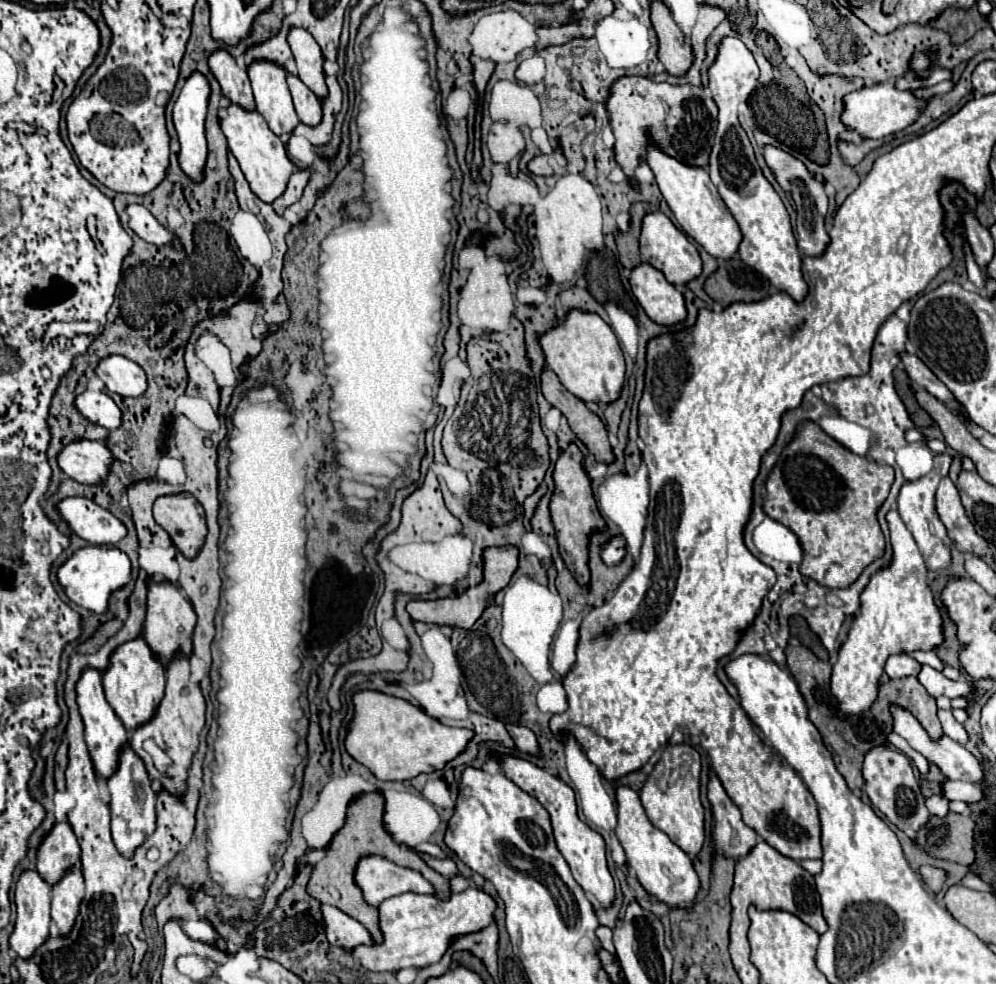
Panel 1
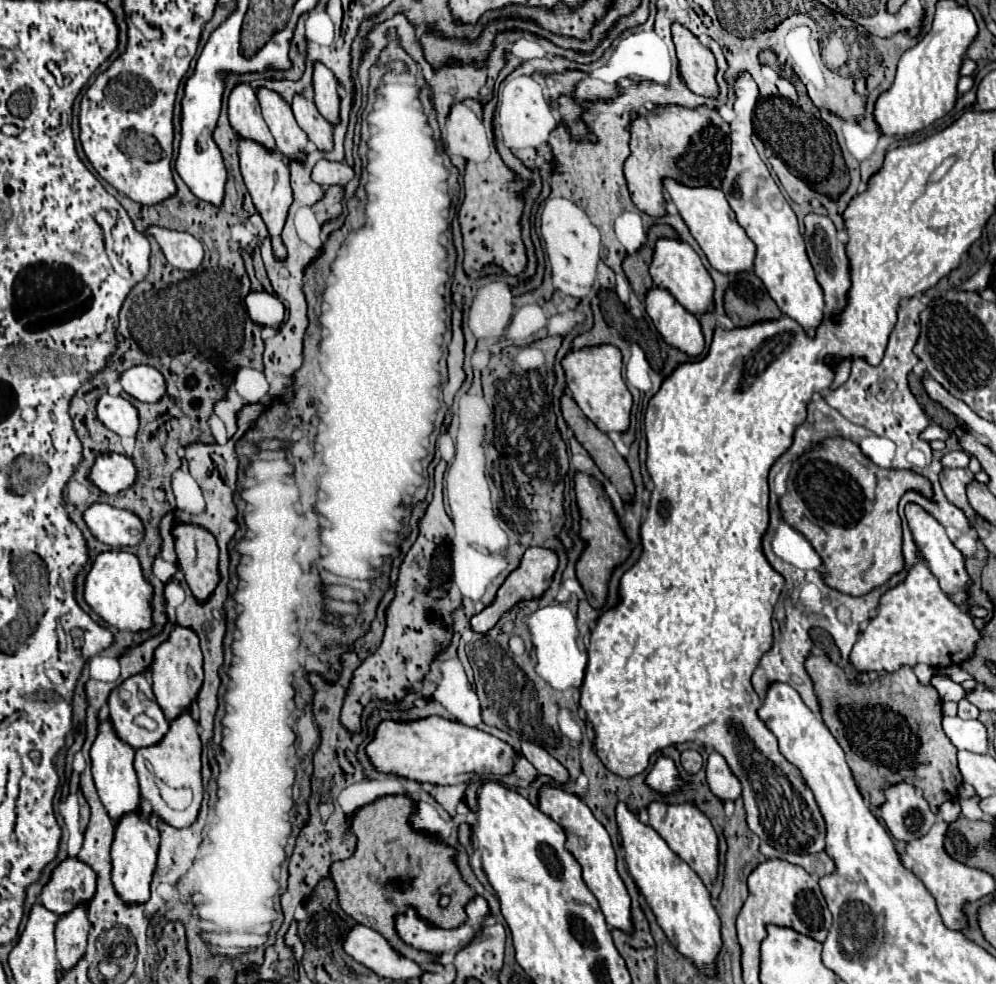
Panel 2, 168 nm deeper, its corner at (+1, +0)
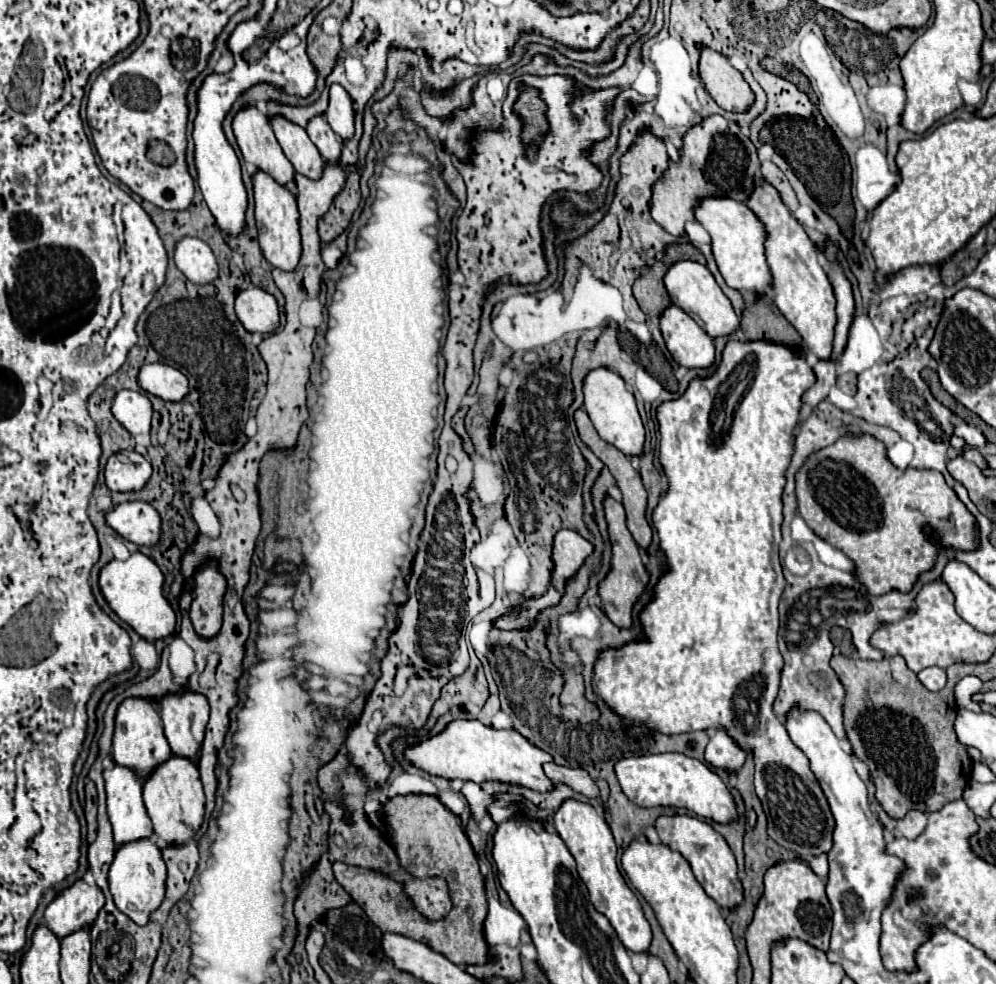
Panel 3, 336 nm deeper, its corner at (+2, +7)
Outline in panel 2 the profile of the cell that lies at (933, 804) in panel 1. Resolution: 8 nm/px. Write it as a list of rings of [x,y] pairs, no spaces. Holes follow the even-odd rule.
[[[955,799],[955,801],[945,801],[943,805],[939,805],[939,819],[941,821],[947,821],[947,823],[951,823],[951,821],[955,821],[957,817],[959,817],[959,813],[961,813],[961,805],[959,805],[959,801]]]

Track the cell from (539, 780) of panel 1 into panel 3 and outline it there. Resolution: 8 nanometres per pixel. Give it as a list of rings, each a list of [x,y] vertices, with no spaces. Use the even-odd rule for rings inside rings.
[[[566,800],[560,806],[560,812],[554,814],[554,826],[576,860],[578,876],[586,884],[590,902],[594,904],[594,908],[610,920],[612,928],[616,930],[616,934],[626,950],[630,950],[634,954],[646,954],[650,948],[650,942],[652,942],[650,924],[644,918],[644,912],[642,912],[642,906],[640,906],[636,894],[628,888],[626,880],[622,878],[622,874],[618,870],[616,842],[612,838],[610,826],[604,822],[604,818],[598,816],[598,812],[590,804],[576,802],[576,800]]]

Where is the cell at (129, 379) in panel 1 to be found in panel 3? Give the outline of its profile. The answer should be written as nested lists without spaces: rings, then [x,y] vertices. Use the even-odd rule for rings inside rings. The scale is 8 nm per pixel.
[[[166,364],[142,366],[138,374],[138,382],[146,392],[168,402],[180,402],[190,392],[188,378],[180,370]]]

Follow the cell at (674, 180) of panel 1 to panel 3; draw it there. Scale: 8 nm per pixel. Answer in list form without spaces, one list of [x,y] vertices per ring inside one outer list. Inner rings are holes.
[[[712,198],[700,202],[700,206],[696,208],[696,220],[712,236],[712,252],[726,284],[738,288],[738,292],[742,292],[744,296],[764,296],[766,290],[772,286],[772,274],[764,250],[768,234],[756,214],[736,200]]]

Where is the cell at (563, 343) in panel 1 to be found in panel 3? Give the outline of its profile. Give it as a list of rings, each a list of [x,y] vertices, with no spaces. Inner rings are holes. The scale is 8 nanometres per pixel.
[[[608,368],[592,370],[584,380],[584,408],[604,442],[616,446],[624,456],[642,456],[646,430],[638,414],[634,394],[626,388],[624,380],[618,374]]]

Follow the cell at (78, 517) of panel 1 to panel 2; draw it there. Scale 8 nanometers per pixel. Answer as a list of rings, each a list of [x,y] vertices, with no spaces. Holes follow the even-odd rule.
[[[93,503],[83,511],[93,537],[111,547],[137,545],[143,539],[143,525],[137,515],[125,509],[111,507],[107,503]]]

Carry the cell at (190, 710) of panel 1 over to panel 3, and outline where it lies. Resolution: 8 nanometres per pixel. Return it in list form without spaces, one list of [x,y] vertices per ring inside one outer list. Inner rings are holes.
[[[172,756],[144,782],[144,804],[154,824],[154,834],[174,846],[184,846],[204,822],[204,790],[198,768],[190,760]]]

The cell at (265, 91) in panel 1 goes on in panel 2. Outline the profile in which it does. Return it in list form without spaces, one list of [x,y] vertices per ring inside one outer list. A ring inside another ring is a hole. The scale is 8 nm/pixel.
[[[267,87],[257,89],[257,99],[261,103],[265,123],[269,125],[269,131],[275,137],[277,149],[285,157],[297,159],[299,153],[305,151],[309,139],[307,139],[305,131],[301,131],[301,127],[293,119],[293,111],[291,111],[289,103],[279,93],[275,93]]]

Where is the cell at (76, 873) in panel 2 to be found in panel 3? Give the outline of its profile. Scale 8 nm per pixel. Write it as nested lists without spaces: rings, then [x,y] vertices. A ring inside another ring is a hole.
[[[78,880],[72,888],[66,888],[48,904],[44,922],[54,936],[62,940],[82,928],[90,928],[102,906],[104,894],[98,888],[88,886],[84,880]]]

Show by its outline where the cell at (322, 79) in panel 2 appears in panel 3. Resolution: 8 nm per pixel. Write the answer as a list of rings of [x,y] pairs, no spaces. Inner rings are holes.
[[[332,84],[330,86],[330,104],[326,110],[326,120],[332,126],[332,130],[346,142],[354,136],[354,108],[348,92]]]

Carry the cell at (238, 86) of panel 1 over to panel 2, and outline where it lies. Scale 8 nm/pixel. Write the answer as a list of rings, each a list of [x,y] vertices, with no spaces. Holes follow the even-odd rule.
[[[237,83],[229,95],[229,121],[237,135],[257,139],[261,145],[275,149],[273,135],[261,117],[259,101],[249,83]]]

